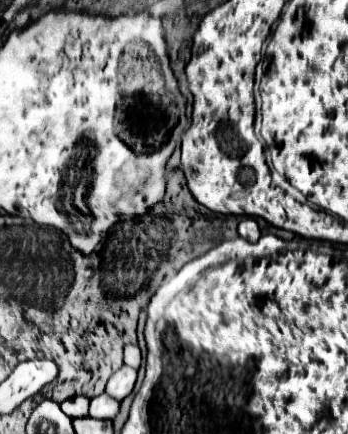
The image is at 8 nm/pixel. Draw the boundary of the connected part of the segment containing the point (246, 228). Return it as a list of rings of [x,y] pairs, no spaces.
[[[243,219],[239,223],[239,237],[243,237],[249,243],[257,243],[257,239],[261,237],[259,233],[259,225],[253,219]]]

